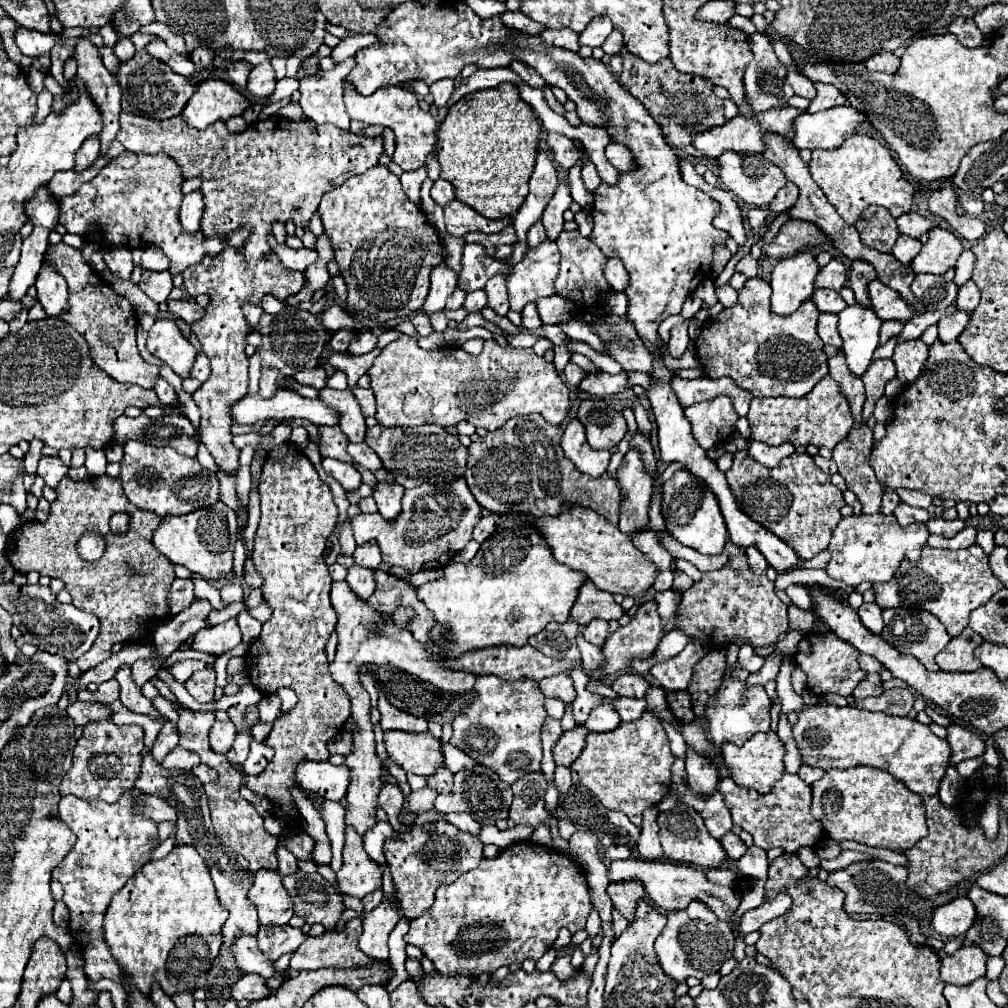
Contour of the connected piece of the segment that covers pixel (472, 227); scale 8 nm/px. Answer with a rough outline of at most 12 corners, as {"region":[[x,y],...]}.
{"region":[[458,199],[444,207],[450,235],[498,233],[508,219],[490,221]]}

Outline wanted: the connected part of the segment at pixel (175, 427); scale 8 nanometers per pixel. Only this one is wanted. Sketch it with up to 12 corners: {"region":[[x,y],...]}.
{"region":[[120,415],[114,441],[174,447],[196,457],[196,433],[186,415],[150,419]]}

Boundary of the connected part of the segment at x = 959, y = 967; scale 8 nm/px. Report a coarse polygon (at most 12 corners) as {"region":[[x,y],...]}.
{"region":[[962,945],[942,959],[944,983],[968,985],[986,975],[988,955]]}

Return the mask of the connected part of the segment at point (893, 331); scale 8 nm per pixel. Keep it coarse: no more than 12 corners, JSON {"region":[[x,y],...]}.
{"region":[[882,321],[880,345],[900,335],[906,323]]}

